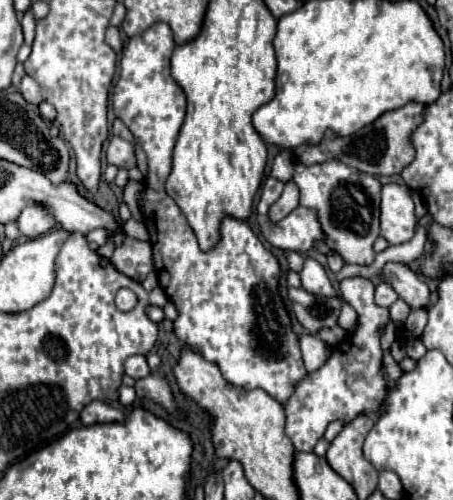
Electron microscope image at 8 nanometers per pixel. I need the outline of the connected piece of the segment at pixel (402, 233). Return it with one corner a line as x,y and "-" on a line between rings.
388,183
382,185
380,197
380,235
392,245
410,241
416,227
410,189
406,185

